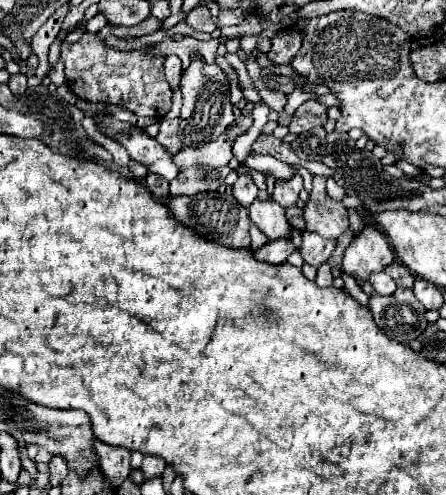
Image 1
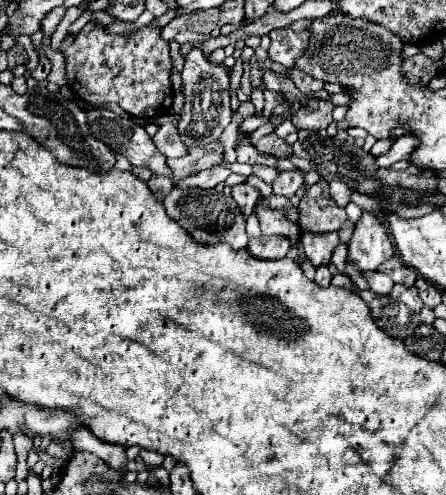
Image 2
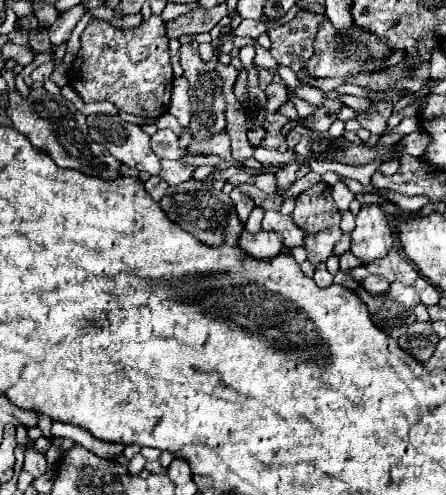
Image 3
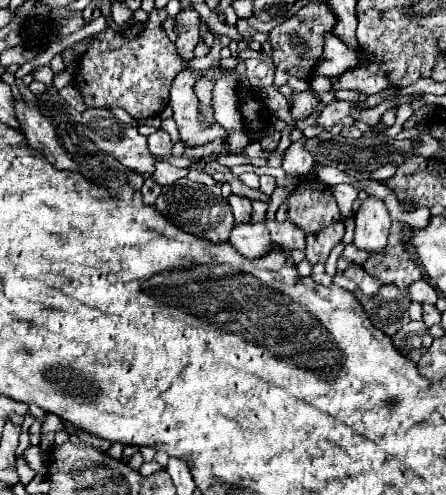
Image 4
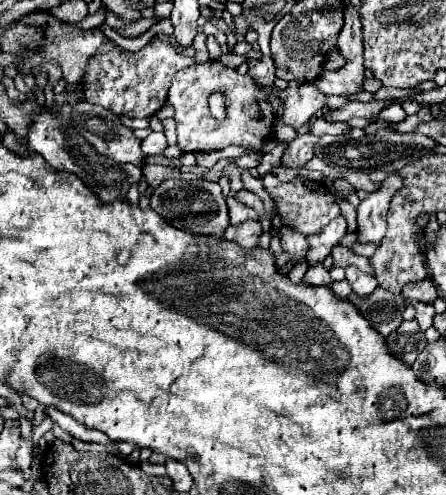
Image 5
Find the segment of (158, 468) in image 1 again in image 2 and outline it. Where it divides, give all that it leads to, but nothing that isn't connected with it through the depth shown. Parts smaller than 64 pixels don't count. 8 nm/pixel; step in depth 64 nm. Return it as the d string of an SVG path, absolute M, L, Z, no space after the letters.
M140 450L140 458L144 460L144 464L146 464L148 470L158 468L158 466L162 466L162 462L164 462L164 456L162 456L162 454L150 452L150 450Z

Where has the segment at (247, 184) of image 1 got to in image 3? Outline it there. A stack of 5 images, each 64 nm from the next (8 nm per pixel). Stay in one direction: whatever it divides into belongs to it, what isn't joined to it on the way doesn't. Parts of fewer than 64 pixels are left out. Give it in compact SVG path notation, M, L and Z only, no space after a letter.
M234 188L234 190L230 192L230 198L232 198L232 202L236 204L236 212L238 212L240 220L246 222L248 216L250 216L250 212L252 212L252 208L254 208L254 200L252 200L252 196L240 192L240 188Z

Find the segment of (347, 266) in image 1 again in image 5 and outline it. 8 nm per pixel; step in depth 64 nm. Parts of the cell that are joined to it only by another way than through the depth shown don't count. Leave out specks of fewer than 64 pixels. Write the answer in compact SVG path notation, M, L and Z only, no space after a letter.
M390 174L378 192L368 194L358 206L358 242L360 244L380 244L386 234L386 214L390 210L392 196L402 188L400 176Z

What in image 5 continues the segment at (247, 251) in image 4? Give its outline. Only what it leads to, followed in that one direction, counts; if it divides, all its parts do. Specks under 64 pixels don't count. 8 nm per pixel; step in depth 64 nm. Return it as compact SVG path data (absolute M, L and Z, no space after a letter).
M244 222L238 226L228 226L224 238L230 242L236 242L242 250L254 250L258 248L258 238L262 234L260 222Z

